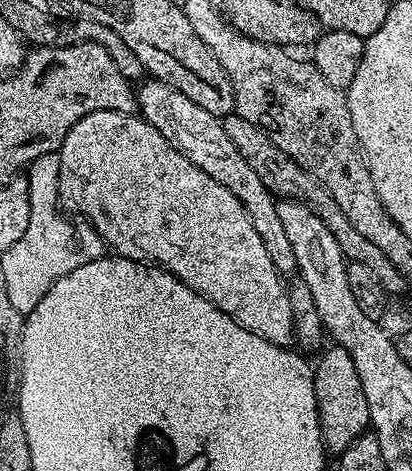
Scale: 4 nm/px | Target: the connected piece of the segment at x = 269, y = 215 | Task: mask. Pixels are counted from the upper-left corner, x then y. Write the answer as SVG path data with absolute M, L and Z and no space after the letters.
M145 79L136 86L137 109L140 116L145 118L175 151L182 153L199 171L207 171L215 183L223 183L239 203L247 211L251 219L251 227L259 231L259 239L263 239L263 247L267 247L267 255L271 255L271 263L275 263L278 273L291 275L297 273L297 260L295 259L295 247L287 239L287 231L283 231L283 219L279 219L277 210L278 200L270 191L263 179L255 175L255 171L247 164L247 159L239 155L239 147L231 143L231 135L227 135L222 118L211 115L211 111L203 111L199 103L187 99L183 91L171 87L167 83L156 79Z

